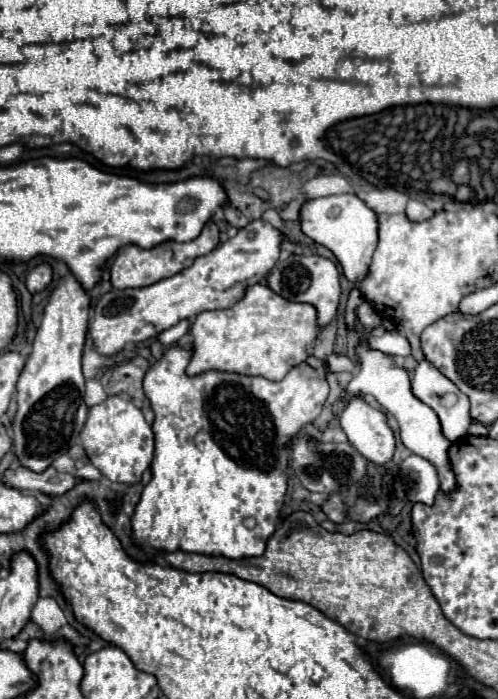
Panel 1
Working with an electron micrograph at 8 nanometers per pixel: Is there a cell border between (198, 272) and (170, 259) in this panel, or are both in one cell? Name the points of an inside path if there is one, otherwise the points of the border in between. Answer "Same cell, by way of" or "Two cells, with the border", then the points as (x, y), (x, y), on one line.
Two cells, with the border (113, 288), (146, 287), (161, 281), (161, 279), (173, 277), (179, 271), (190, 267), (199, 257), (213, 251), (222, 240)

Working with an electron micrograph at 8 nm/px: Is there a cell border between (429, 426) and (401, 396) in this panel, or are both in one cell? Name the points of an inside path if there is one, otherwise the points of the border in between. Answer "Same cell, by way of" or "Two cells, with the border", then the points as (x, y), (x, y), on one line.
Same cell, by way of (412, 413)

